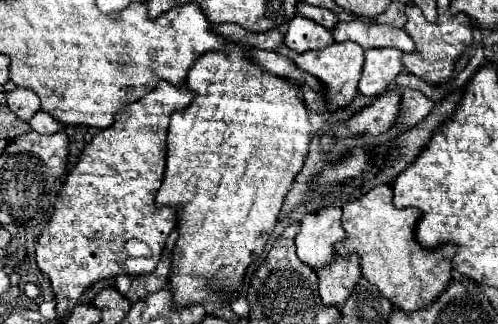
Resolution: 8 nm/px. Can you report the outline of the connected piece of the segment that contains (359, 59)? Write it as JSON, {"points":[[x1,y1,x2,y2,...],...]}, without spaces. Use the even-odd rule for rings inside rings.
{"points":[[334,42,332,46,322,48,322,50,302,52,294,58,294,62,300,70,312,74,314,78,318,78,326,86,326,96,318,96,307,86,302,88,303,100,305,104,308,104,308,108,312,108,316,112,326,112,326,110,336,110,336,108,348,106,354,100,354,96,358,92,362,64,364,64,364,48,354,42]]}

